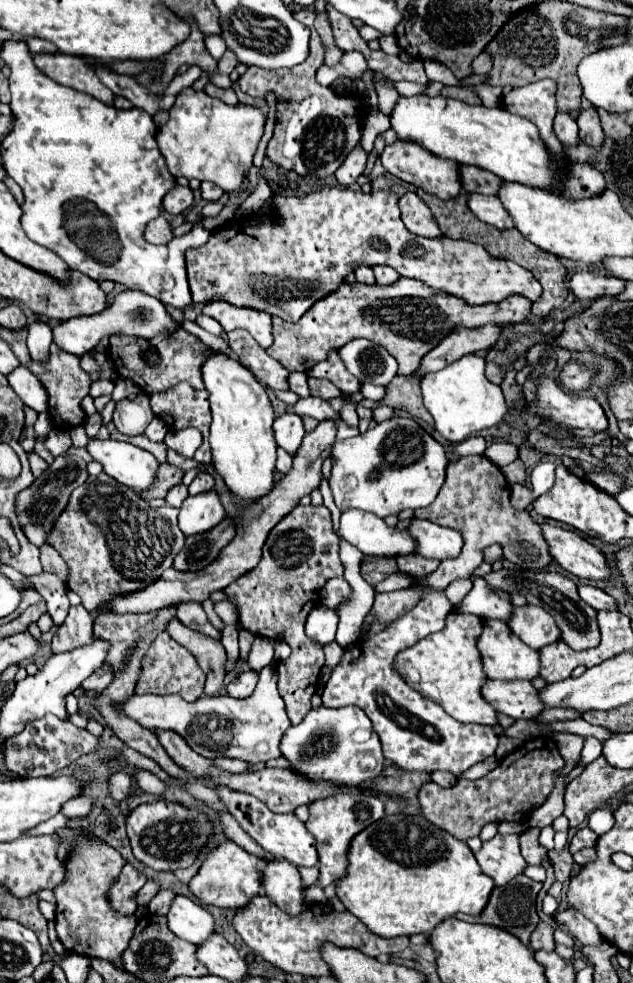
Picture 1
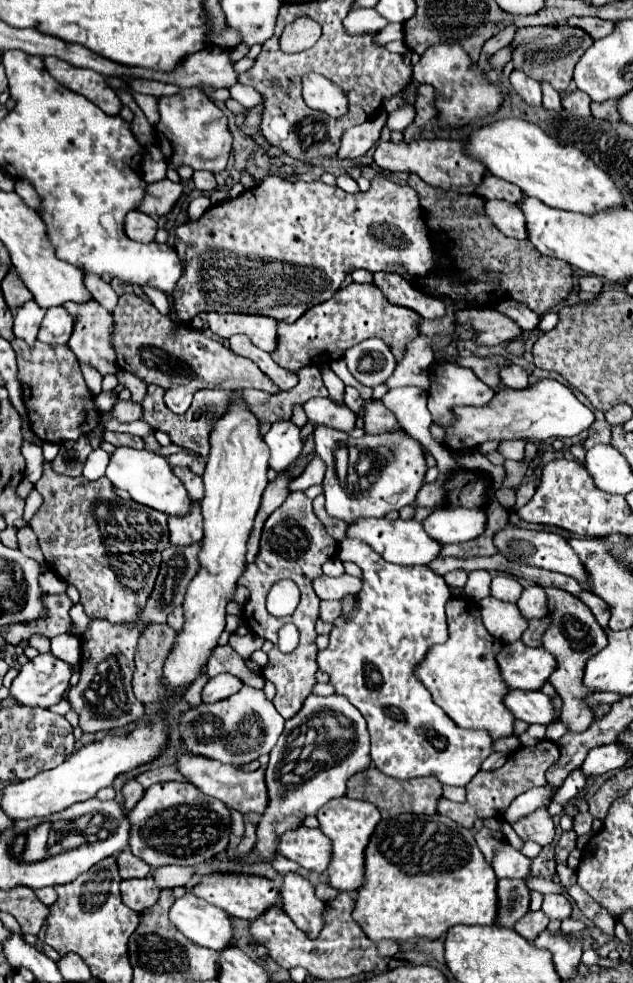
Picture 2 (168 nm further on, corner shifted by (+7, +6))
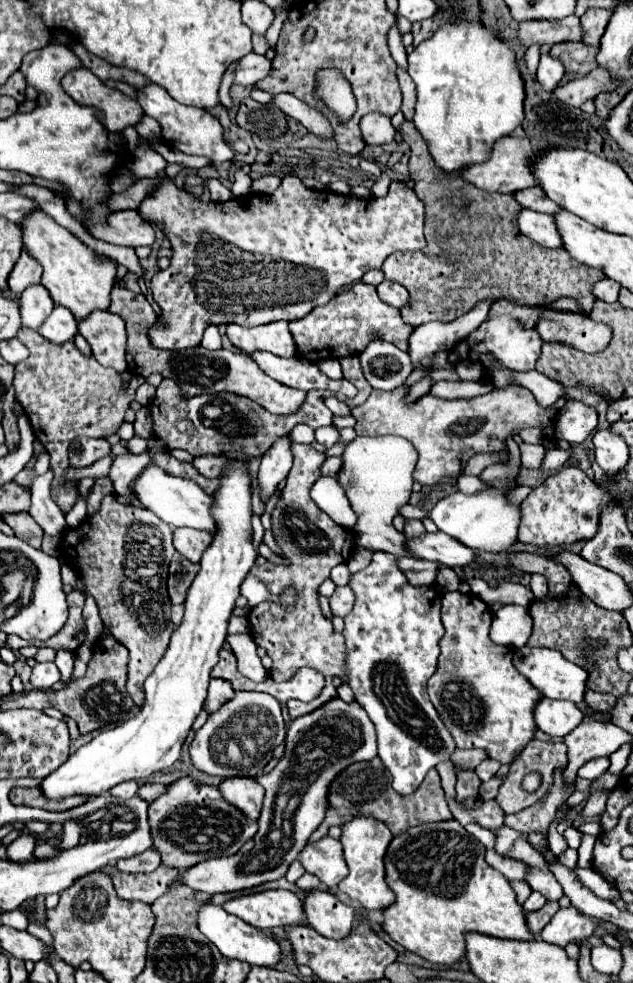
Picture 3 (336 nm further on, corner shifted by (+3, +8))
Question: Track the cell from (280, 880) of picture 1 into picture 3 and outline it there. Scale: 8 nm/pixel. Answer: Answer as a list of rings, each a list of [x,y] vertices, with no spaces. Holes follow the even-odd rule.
[[[311,890],[303,898],[307,924],[325,938],[343,938],[355,924],[355,910],[329,890]]]

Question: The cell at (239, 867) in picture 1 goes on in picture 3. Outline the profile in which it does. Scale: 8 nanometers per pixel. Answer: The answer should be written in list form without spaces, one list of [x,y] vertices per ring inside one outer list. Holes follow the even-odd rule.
[[[289,890],[245,894],[241,898],[227,900],[223,908],[259,930],[303,924],[303,904]]]

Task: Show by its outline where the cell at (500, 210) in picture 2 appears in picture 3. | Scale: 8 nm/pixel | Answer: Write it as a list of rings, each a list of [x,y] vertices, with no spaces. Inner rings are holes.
[[[519,210],[517,214],[517,226],[519,232],[531,238],[533,242],[545,246],[545,248],[559,248],[559,234],[555,232],[555,224],[551,220],[551,214],[541,214],[533,210]]]

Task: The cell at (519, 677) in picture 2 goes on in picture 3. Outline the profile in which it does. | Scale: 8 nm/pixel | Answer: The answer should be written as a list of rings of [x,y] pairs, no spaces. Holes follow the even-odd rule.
[[[523,646],[523,648],[517,648],[513,652],[513,664],[519,670],[519,674],[523,674],[543,696],[559,698],[559,700],[571,700],[577,706],[585,704],[583,694],[587,690],[587,672],[581,666],[565,660],[565,656],[561,652],[555,652],[549,648]]]

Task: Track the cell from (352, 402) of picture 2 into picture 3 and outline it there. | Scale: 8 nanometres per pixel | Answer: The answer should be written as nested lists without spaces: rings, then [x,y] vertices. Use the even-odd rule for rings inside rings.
[[[263,350],[251,352],[251,358],[257,362],[257,366],[263,372],[267,372],[271,378],[275,378],[277,382],[287,384],[291,388],[297,388],[303,392],[313,390],[313,388],[321,388],[321,390],[331,390],[333,394],[341,394],[347,398],[357,396],[357,388],[351,382],[347,382],[345,378],[331,380],[331,378],[323,376],[315,362],[299,360],[297,356],[295,358],[281,358],[281,356],[263,352]]]

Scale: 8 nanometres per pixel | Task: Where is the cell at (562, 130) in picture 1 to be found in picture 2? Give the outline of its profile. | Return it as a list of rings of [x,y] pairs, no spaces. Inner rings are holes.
[[[541,82],[541,90],[543,90],[543,106],[559,112],[563,108],[561,106],[561,94],[555,92],[555,88],[549,82]]]

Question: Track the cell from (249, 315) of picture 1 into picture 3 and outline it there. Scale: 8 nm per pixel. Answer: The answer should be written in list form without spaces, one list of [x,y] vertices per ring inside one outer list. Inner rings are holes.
[[[285,320],[269,322],[269,324],[253,326],[253,328],[227,324],[225,334],[233,346],[237,346],[239,350],[247,354],[253,350],[267,350],[275,356],[285,356],[285,358],[295,356],[295,340],[289,334]]]

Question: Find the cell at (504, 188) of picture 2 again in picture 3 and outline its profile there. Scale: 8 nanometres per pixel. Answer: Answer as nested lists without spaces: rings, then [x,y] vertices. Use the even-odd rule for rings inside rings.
[[[531,186],[531,188],[525,188],[525,190],[517,190],[513,196],[515,196],[515,200],[519,200],[519,204],[523,208],[529,208],[529,210],[535,210],[535,212],[555,214],[555,212],[561,210],[559,206],[555,206],[553,200],[547,198],[547,194],[539,186]]]

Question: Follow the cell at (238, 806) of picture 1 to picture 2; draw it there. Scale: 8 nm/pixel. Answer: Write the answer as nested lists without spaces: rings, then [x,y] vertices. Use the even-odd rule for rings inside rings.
[[[301,826],[299,830],[289,830],[283,834],[279,854],[307,870],[323,874],[331,864],[331,840],[321,830]]]

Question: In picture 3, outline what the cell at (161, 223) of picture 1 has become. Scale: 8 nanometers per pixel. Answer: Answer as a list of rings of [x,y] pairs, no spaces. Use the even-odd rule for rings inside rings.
[[[119,210],[111,214],[111,220],[107,226],[95,224],[95,228],[89,230],[95,238],[105,240],[109,244],[119,246],[151,246],[155,242],[155,232],[151,222],[143,220],[137,210]]]

